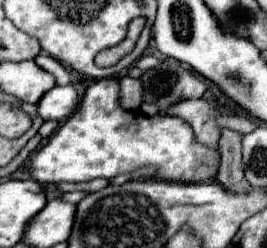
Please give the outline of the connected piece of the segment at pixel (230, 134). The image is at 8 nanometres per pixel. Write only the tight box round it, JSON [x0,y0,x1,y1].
[218,130,250,192]

